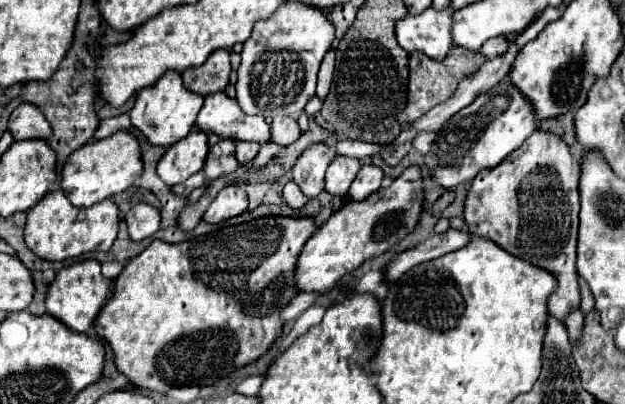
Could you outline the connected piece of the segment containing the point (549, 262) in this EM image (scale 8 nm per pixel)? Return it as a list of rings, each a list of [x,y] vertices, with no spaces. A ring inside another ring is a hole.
[[[535,130],[523,142],[523,146],[519,146],[515,152],[511,152],[511,156],[507,156],[507,160],[503,160],[503,164],[479,172],[473,178],[465,200],[465,222],[471,234],[497,242],[509,254],[549,270],[559,280],[557,290],[549,298],[549,314],[561,322],[569,316],[569,312],[573,312],[581,304],[577,270],[575,270],[577,226],[579,226],[579,218],[577,218],[579,176],[581,176],[581,164],[571,156],[569,146],[563,142],[563,138],[551,132]]]

